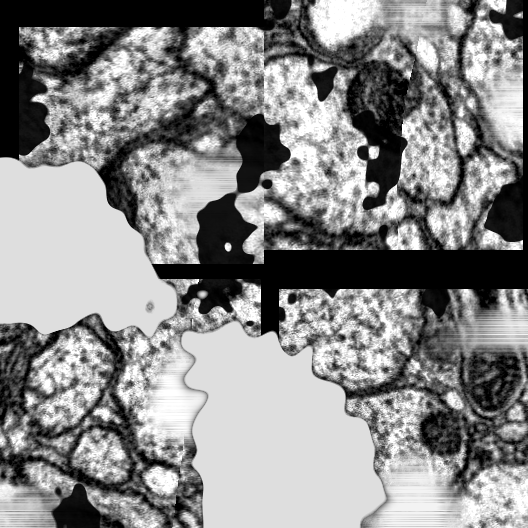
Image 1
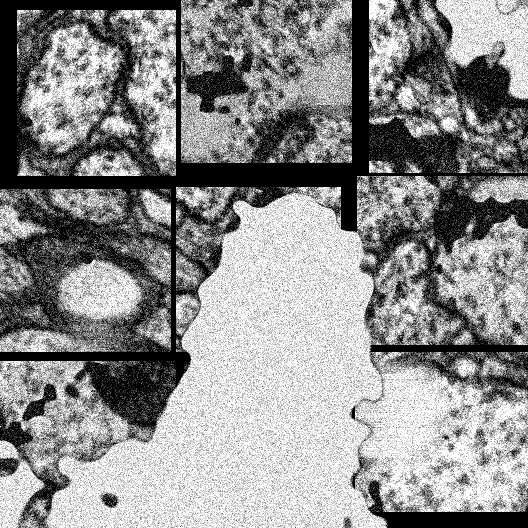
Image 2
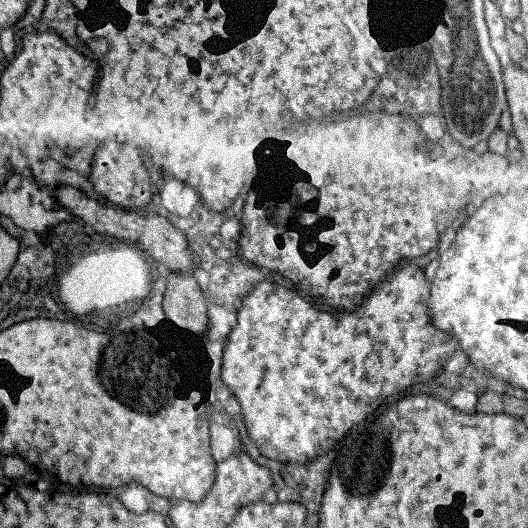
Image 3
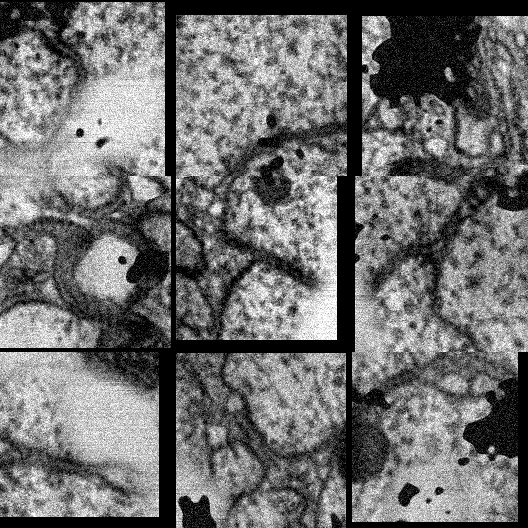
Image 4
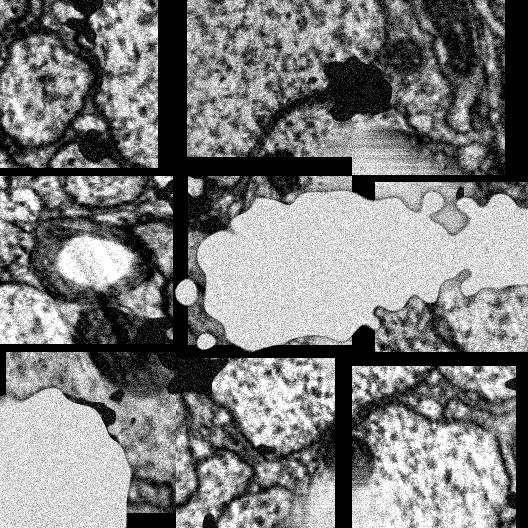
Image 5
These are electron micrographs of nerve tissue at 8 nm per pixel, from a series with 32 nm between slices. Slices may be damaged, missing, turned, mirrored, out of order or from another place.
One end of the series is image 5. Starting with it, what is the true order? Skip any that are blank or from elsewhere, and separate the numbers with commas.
5, 4, 2, 3, 1

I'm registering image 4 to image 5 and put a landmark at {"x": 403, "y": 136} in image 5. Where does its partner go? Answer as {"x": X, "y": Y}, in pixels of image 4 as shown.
{"x": 420, "y": 164}

